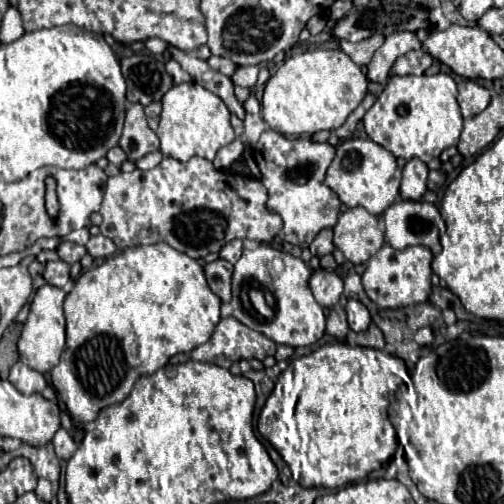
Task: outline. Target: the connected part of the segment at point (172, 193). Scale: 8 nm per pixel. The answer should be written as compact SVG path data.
M193 156L189 162L179 162L173 158L163 158L157 168L151 170L133 170L111 176L105 186L105 198L101 204L101 234L111 238L119 250L141 246L141 244L157 244L165 242L175 250L187 254L189 258L205 258L211 252L219 252L227 242L239 240L255 240L269 242L281 230L281 218L277 214L267 212L267 190L257 178L249 178L243 174L219 172L209 160Z

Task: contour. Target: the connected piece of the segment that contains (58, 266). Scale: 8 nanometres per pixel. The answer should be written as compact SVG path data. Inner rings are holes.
M61 260L59 262L47 262L43 278L45 278L47 284L63 288L67 284L67 280L69 280L69 264L61 262Z

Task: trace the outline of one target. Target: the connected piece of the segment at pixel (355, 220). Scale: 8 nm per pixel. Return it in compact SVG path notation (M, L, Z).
M363 206L345 210L339 216L333 232L335 246L353 264L367 262L383 246L383 232L379 228L379 220Z

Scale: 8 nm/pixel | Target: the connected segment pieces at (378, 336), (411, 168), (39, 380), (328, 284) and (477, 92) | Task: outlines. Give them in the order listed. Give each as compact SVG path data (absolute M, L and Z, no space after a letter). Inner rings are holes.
M371 324L365 332L359 332L357 334L357 344L359 346L371 346L371 348L383 348L385 346L385 340L383 340L383 332L375 326L375 324Z
M413 158L403 168L401 180L401 198L403 200L421 200L427 190L427 166L419 158Z
M15 362L15 364L13 364L11 374L9 374L9 380L11 380L11 384L15 384L15 388L17 388L19 392L23 392L23 394L43 392L45 386L47 386L47 378L45 378L41 372L37 372L37 370L25 366L23 362Z
M313 270L309 284L317 304L323 308L335 306L343 293L343 278L333 270Z
M461 80L459 82L457 102L461 106L463 118L469 118L469 116L475 116L475 114L483 112L487 108L489 100L491 100L491 92L487 88L479 86L473 80Z

